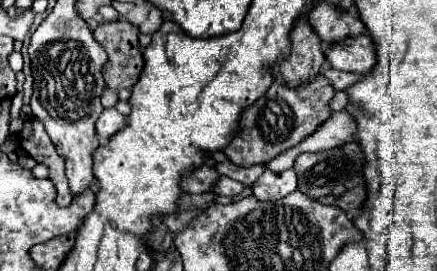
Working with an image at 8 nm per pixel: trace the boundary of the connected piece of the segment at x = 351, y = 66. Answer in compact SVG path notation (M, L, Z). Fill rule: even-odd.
M361 34L349 40L343 40L329 50L325 50L325 58L329 66L345 72L359 72L369 74L371 68L377 64L375 42L371 42L369 34Z

